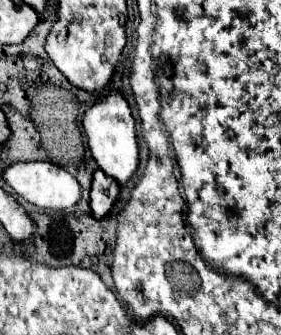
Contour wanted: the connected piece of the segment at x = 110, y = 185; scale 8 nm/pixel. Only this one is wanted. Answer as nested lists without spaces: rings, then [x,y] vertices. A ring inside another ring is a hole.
[[[101,169],[93,173],[93,183],[91,183],[91,195],[89,195],[89,207],[95,219],[103,219],[113,203],[117,201],[119,195],[119,183],[115,179],[109,179]]]

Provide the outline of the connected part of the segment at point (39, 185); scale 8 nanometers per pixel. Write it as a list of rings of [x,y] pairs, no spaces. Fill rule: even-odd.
[[[27,161],[27,163],[13,163],[5,169],[3,179],[11,185],[15,193],[19,193],[25,201],[45,207],[45,209],[65,209],[73,207],[81,199],[81,187],[73,175],[69,175],[63,167],[51,161]]]

